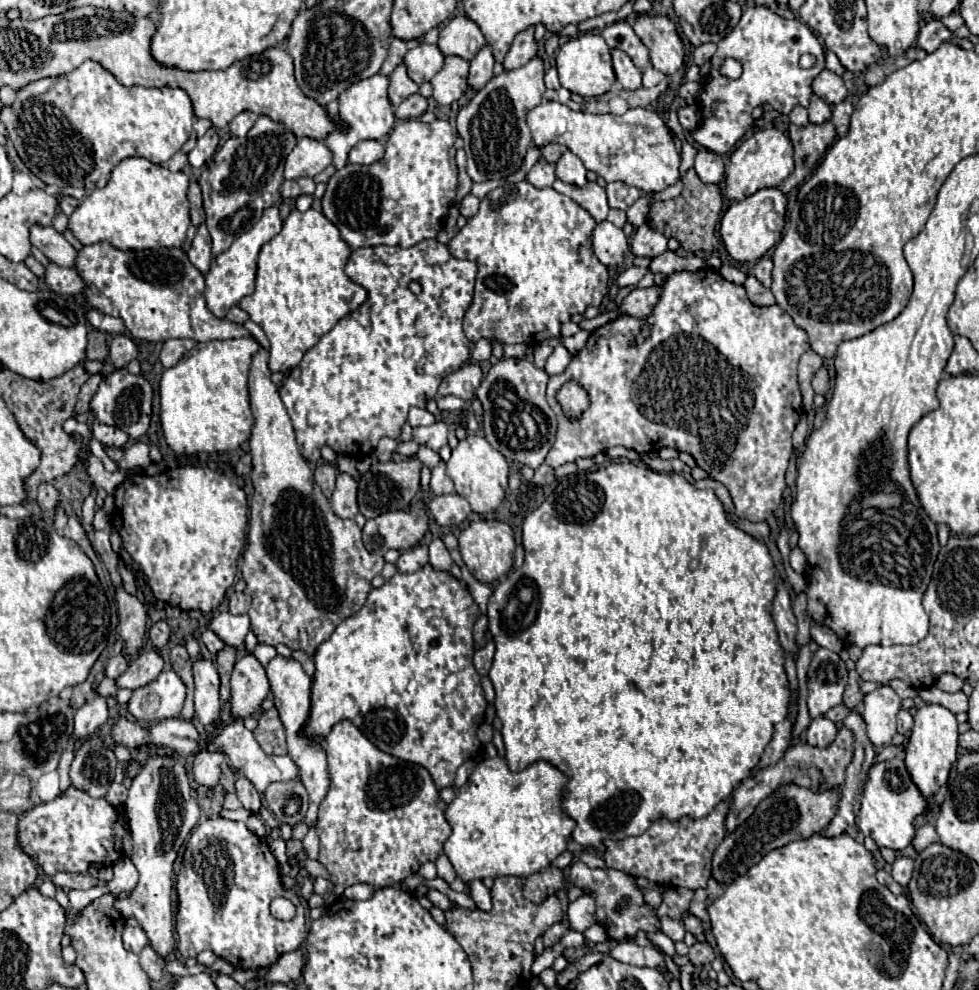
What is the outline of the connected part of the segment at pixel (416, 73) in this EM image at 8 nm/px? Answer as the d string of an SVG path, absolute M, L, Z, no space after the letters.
M420 42L414 50L408 50L404 56L404 64L408 68L408 76L416 82L428 82L444 64L442 52L434 44Z

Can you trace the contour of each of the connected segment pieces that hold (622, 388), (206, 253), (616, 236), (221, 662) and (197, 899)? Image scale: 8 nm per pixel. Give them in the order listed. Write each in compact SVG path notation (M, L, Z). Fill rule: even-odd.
M700 268L696 272L682 270L682 272L674 272L674 274L666 276L666 280L662 284L662 300L658 300L658 304L654 306L652 314L648 316L648 324L650 324L650 336L646 338L644 344L640 344L638 348L632 348L634 336L640 334L640 330L642 330L642 320L630 318L630 316L620 316L616 322L610 322L610 324L606 324L606 326L602 326L602 328L598 328L598 330L594 330L590 334L588 344L578 354L574 354L574 358L568 364L564 374L550 376L546 400L548 400L550 408L556 414L558 432L556 432L556 442L550 448L544 464L550 464L552 468L556 468L556 466L562 466L566 462L574 462L580 456L594 456L594 454L598 454L598 452L602 452L606 448L612 448L612 446L626 446L626 448L632 448L636 452L652 452L652 450L660 450L664 446L670 446L670 448L676 448L678 452L692 454L700 468L710 472L710 476L714 480L722 482L730 490L734 506L736 506L736 514L740 518L746 518L750 522L766 520L768 516L774 514L774 510L782 502L782 494L786 490L786 478L784 476L786 476L788 460L790 460L790 454L792 454L792 432L794 432L794 426L796 426L796 422L800 418L800 412L802 412L802 396L800 396L800 388L798 388L796 370L798 370L800 356L810 348L806 332L802 328L798 328L792 322L792 318L780 306L776 306L776 304L772 304L772 306L756 306L756 304L752 304L748 300L748 296L746 296L744 286L738 286L734 282L724 280L720 276L720 272L714 272L710 268ZM568 380L576 380L590 394L590 408L576 422L566 420L562 408L558 406L558 402L554 398L558 388L564 382L568 382Z
M202 222L202 224L198 226L196 236L194 236L194 240L192 240L192 246L190 246L190 250L188 250L188 258L190 258L190 262L192 262L202 274L208 272L208 268L210 268L210 258L212 258L210 248L212 248L212 244L210 244L210 236L208 236L206 224Z
M604 220L596 224L592 232L592 250L602 264L620 266L624 262L624 252L628 250L628 238L622 228Z
M224 646L222 652L216 654L216 668L220 672L220 698L230 700L230 672L236 662L236 650L232 646Z
M226 818L204 820L190 836L182 868L176 880L176 948L184 958L198 956L202 950L210 950L216 956L232 962L234 968L258 970L272 966L282 954L298 950L306 938L304 926L304 906L294 890L286 890L280 878L280 866L268 848L268 844L246 828L244 822L232 822ZM274 898L288 898L296 906L296 918L290 922L276 920L270 914L270 902Z

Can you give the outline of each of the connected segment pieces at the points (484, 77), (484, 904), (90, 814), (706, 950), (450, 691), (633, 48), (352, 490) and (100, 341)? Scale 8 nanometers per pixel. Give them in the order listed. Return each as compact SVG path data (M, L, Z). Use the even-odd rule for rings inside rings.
M488 44L474 56L474 60L470 62L470 74L468 74L468 88L470 90L480 90L488 84L488 80L494 76L492 74L494 68L494 56L488 48Z
M472 880L472 882L468 884L468 890L470 890L470 896L472 896L472 900L476 902L478 908L482 908L482 910L490 910L490 908L492 908L490 890L488 890L480 880Z
M70 786L60 792L50 802L40 802L38 806L26 810L18 820L18 846L44 870L44 874L54 876L56 872L80 872L88 874L90 866L112 866L122 858L122 840L130 832L120 806L112 806L106 798L92 798L80 788Z
M696 942L690 952L688 952L688 958L694 966L702 966L702 964L710 964L714 960L714 950L708 942Z
M426 564L414 574L394 574L382 588L372 590L366 604L354 616L338 624L332 636L316 648L316 670L310 692L312 704L302 734L324 740L334 724L350 720L378 750L424 766L438 788L454 786L458 766L480 750L476 730L484 722L486 710L480 676L472 664L472 626L476 616L478 606L470 594L466 594L464 586L448 572L436 572ZM456 600L460 600L462 608L468 608L468 612L456 612L454 622L450 622L444 618L442 608Z
M622 20L612 26L606 26L602 32L602 38L606 40L606 44L610 48L624 50L640 70L644 70L650 64L648 48L642 44L642 40L636 36L636 32L632 30L632 26L628 22Z
M338 474L336 478L336 490L330 498L332 510L340 518L354 518L358 514L356 504L356 480L350 474Z
M92 330L88 334L88 354L86 354L86 358L88 360L92 360L92 358L104 360L106 356L108 356L108 348L106 348L106 340L104 340L104 332Z

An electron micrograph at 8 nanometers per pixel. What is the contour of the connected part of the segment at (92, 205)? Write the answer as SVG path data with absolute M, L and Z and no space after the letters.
M140 156L124 158L112 170L110 182L86 196L74 210L68 228L82 244L106 240L120 250L180 248L186 242L186 228L190 224L186 192L188 176L184 172L170 172Z

